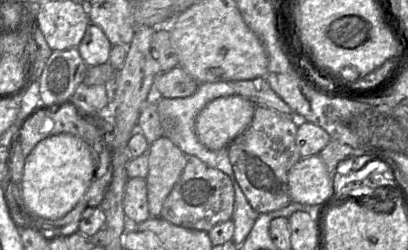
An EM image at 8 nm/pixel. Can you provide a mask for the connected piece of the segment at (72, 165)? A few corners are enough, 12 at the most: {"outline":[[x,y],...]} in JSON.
{"outline":[[61,133],[26,157],[26,208],[64,217],[93,172],[81,138]]}

